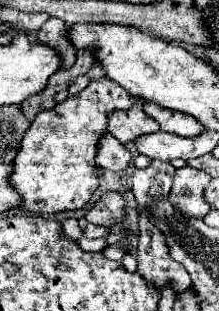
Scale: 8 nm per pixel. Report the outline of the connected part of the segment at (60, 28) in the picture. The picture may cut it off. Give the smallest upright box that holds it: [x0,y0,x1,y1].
[29,18,77,70]

